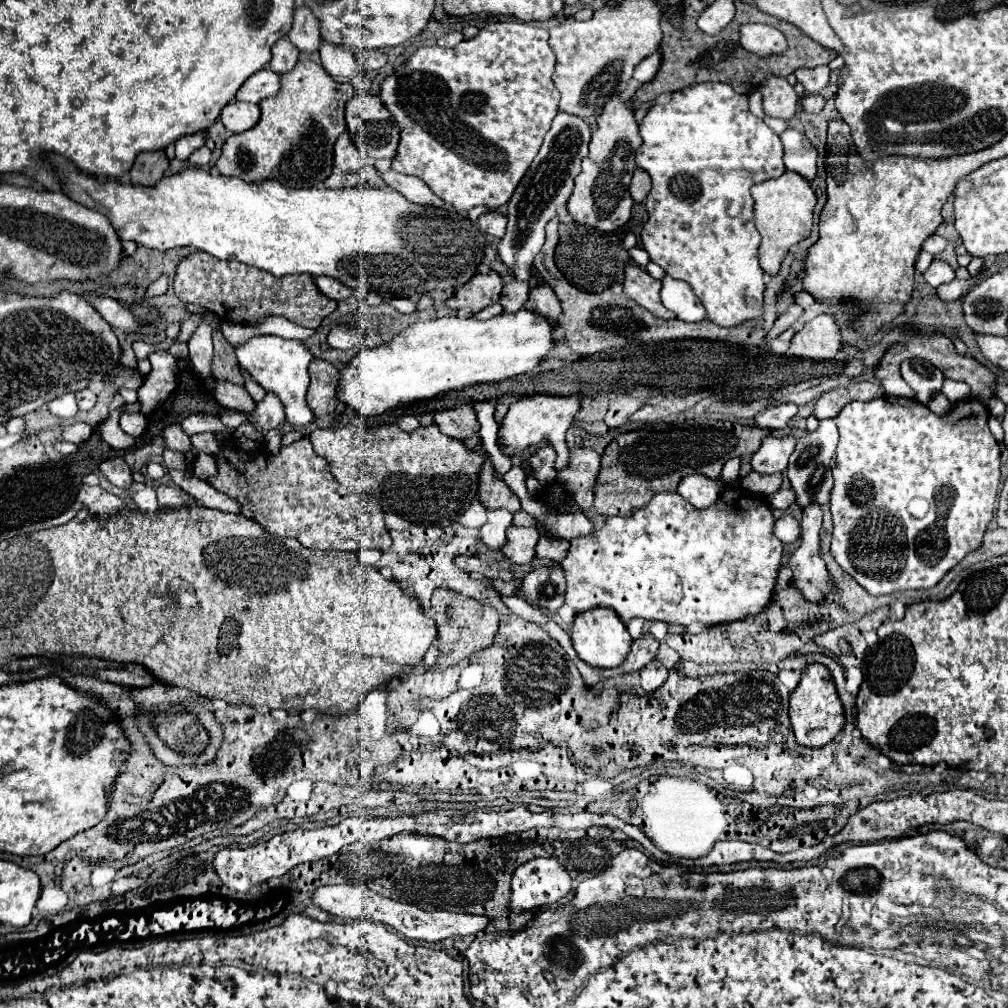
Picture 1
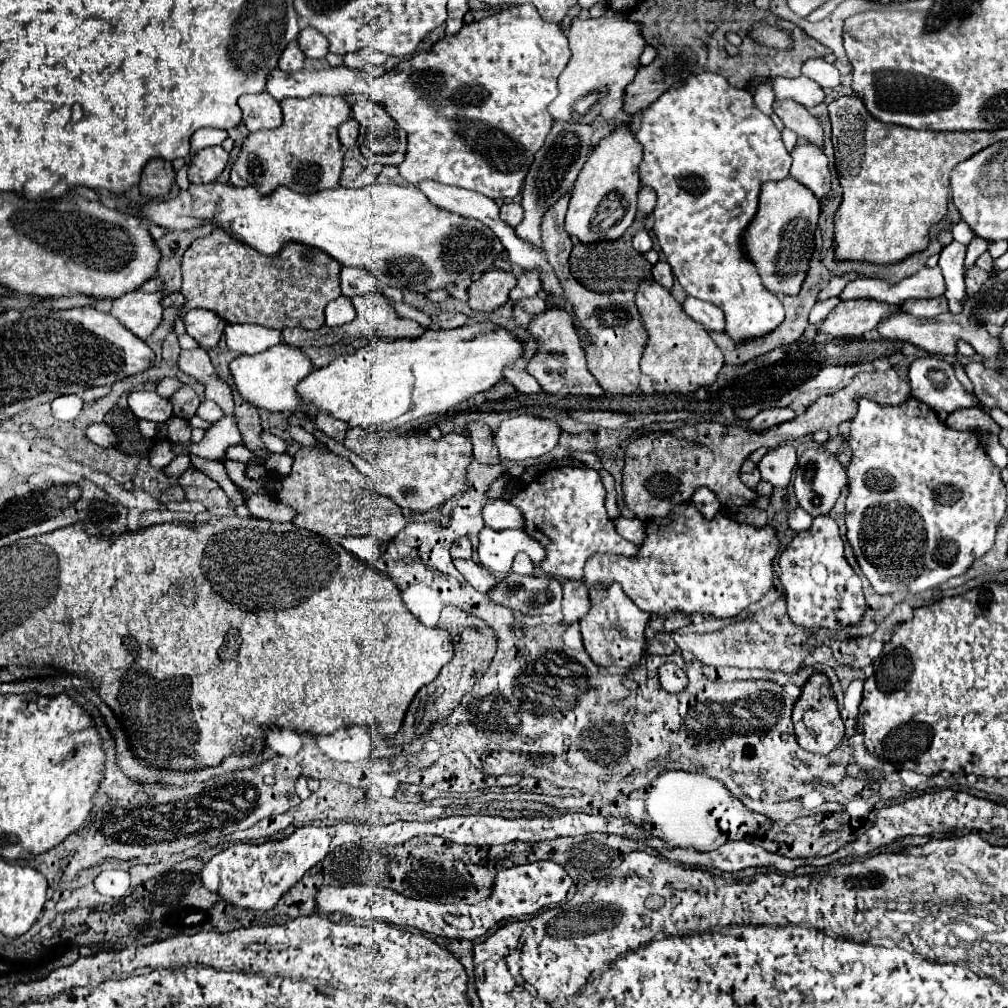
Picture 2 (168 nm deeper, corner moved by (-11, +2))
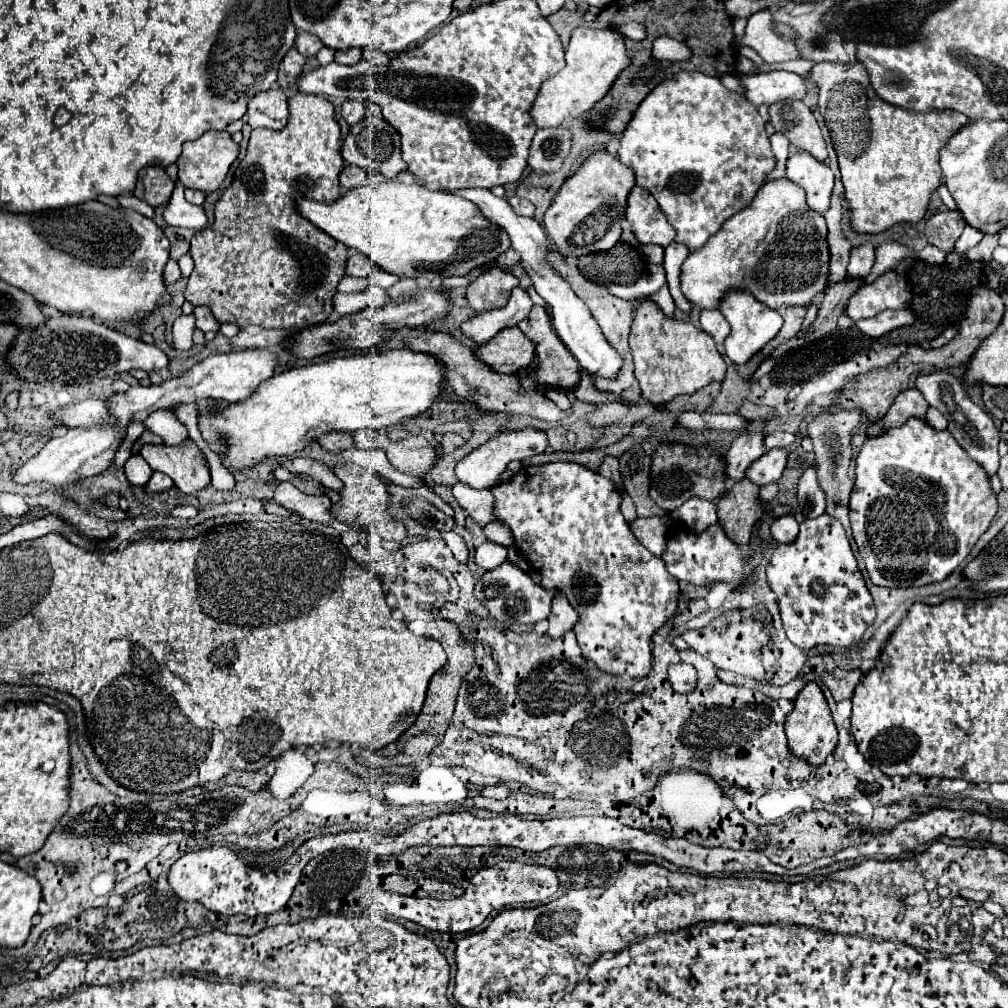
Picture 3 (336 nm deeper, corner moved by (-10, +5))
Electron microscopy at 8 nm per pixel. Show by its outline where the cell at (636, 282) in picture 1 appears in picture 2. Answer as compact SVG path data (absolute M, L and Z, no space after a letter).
M643 279L639 283L639 289L637 289L637 307L641 311L645 327L649 331L649 341L647 341L643 359L641 359L641 373L645 373L645 375L651 377L655 391L659 391L659 393L688 395L694 393L694 391L697 391L703 385L711 385L715 381L719 369L723 367L723 355L721 355L719 347L707 335L707 331L703 329L703 325L699 325L697 321L693 321L681 309L681 303L671 295L671 291L665 289L661 283L653 281L653 279Z

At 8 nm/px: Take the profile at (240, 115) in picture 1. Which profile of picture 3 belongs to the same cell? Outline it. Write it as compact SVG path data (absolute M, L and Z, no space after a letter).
M284 90L258 92L248 102L246 120L252 128L282 130L288 122L288 96Z

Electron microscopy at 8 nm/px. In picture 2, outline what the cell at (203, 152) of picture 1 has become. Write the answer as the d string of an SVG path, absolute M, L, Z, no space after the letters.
M207 147L199 151L189 167L191 183L211 183L225 169L229 153L223 147Z

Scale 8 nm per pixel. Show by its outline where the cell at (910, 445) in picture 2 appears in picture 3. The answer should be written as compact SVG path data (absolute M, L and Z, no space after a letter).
M910 418L904 426L892 428L880 438L866 438L866 442L856 458L856 482L854 482L854 490L850 496L850 524L852 524L852 532L854 532L856 544L858 544L860 556L866 562L870 580L878 586L886 586L886 588L904 588L906 586L908 588L908 586L924 586L924 584L932 584L932 582L942 582L964 562L964 558L970 554L972 546L976 544L976 540L988 530L988 526L996 514L996 508L998 508L996 494L992 494L990 478L986 476L982 466L978 466L974 460L970 460L970 456L958 446L958 442L954 440L954 436L948 430L938 432L926 420Z

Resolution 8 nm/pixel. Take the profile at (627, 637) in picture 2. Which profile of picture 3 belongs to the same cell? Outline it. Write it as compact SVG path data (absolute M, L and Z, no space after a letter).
M550 462L526 466L508 482L490 488L494 496L494 516L512 530L514 548L540 572L542 586L550 592L566 594L578 612L574 634L582 656L594 662L602 672L614 676L644 678L652 668L652 634L662 628L678 606L678 580L666 570L662 558L648 552L632 534L620 512L620 494L616 486L594 470L574 462Z

